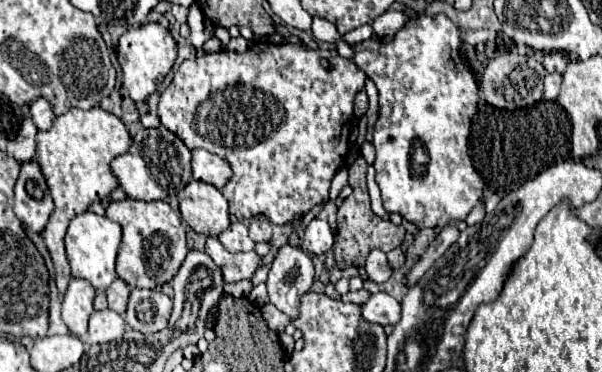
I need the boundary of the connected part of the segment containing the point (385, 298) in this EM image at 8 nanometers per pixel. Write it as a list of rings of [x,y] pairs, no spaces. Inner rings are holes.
[[[375,293],[363,305],[363,317],[369,323],[397,325],[401,319],[401,305],[395,297],[387,295],[387,293]]]

